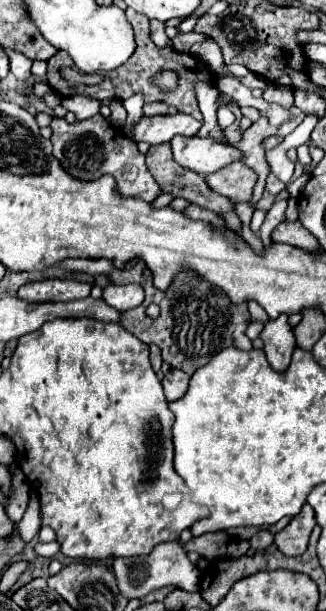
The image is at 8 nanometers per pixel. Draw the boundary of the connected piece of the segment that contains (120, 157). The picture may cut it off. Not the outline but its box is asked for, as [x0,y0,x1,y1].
[50,113,160,201]

